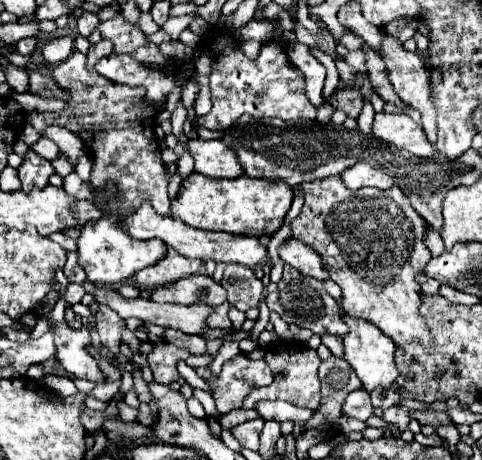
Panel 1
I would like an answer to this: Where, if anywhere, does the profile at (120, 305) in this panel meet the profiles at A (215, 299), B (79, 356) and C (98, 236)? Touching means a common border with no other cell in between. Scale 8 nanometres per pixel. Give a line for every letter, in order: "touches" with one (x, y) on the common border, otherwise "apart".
A: touches (180, 303)
B: apart
C: touches (97, 284)

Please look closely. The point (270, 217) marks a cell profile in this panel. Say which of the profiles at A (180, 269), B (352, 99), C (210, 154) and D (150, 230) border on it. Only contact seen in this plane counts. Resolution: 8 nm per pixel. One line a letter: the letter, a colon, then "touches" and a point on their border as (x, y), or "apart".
A: apart
B: apart
C: touches (218, 177)
D: touches (210, 230)

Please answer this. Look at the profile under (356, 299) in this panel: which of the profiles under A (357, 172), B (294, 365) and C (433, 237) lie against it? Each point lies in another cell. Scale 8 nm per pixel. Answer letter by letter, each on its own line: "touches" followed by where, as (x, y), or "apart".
A: touches (363, 187)
B: apart
C: touches (425, 243)

